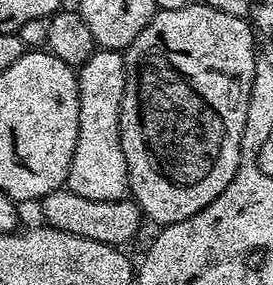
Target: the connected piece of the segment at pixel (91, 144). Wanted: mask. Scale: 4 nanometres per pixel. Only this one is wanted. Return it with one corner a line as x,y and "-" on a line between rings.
95,50
84,65
77,68
80,97
80,129
76,133
76,153
68,169
66,187
88,201
112,201
123,198
130,186
128,165
120,145
120,113
126,92
126,56
121,51

